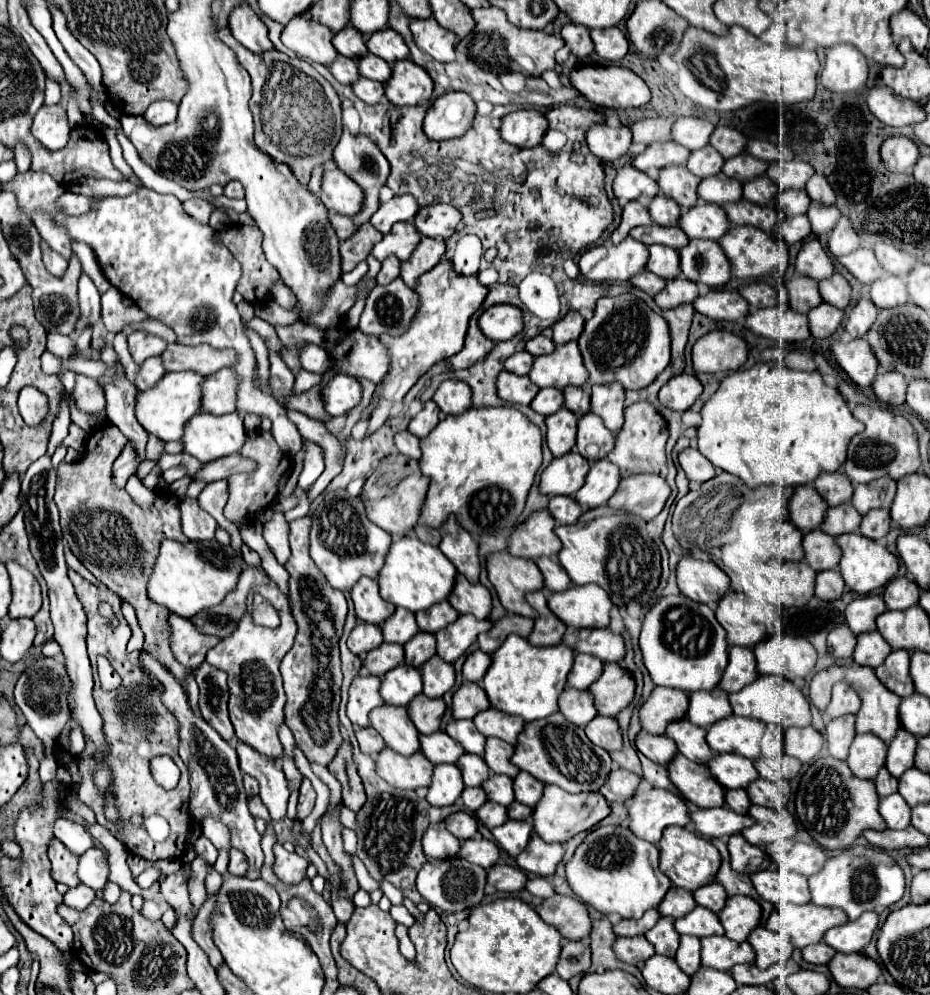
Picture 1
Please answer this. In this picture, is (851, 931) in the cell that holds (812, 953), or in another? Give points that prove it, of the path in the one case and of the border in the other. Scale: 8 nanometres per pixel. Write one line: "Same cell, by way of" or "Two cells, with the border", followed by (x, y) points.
Two cells, with the border (823, 940), (827, 945), (833, 947), (833, 949), (835, 949), (836, 952)

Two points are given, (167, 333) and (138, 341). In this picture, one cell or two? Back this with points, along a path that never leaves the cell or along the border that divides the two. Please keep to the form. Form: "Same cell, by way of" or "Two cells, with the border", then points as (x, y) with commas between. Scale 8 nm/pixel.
Two cells, with the border (130, 331), (144, 331), (146, 333), (150, 333), (150, 335), (157, 335), (158, 337), (164, 339), (168, 344)

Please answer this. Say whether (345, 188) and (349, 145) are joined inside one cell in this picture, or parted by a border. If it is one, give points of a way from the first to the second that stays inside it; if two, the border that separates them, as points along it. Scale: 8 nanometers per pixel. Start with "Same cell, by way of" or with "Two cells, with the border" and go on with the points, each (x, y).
Two cells, with the border (334, 166), (336, 168), (341, 169), (341, 171), (343, 171), (345, 175), (348, 175), (363, 190), (364, 199), (361, 210), (353, 218)

